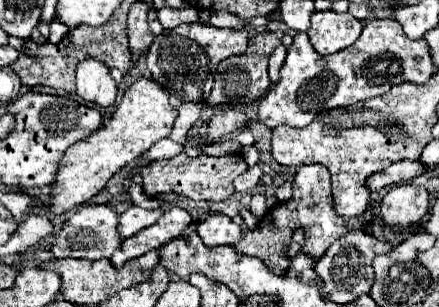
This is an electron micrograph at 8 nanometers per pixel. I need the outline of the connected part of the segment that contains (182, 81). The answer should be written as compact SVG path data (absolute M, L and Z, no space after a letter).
M191 23L179 25L175 29L163 29L159 35L155 35L155 41L147 53L147 67L151 71L151 77L169 91L169 99L179 111L179 119L169 135L171 141L183 147L191 143L197 145L187 137L187 131L195 125L195 121L199 119L199 111L205 107L205 99L209 97L209 91L213 87L215 69L223 59L247 51L249 31L249 27L217 29L207 23Z

